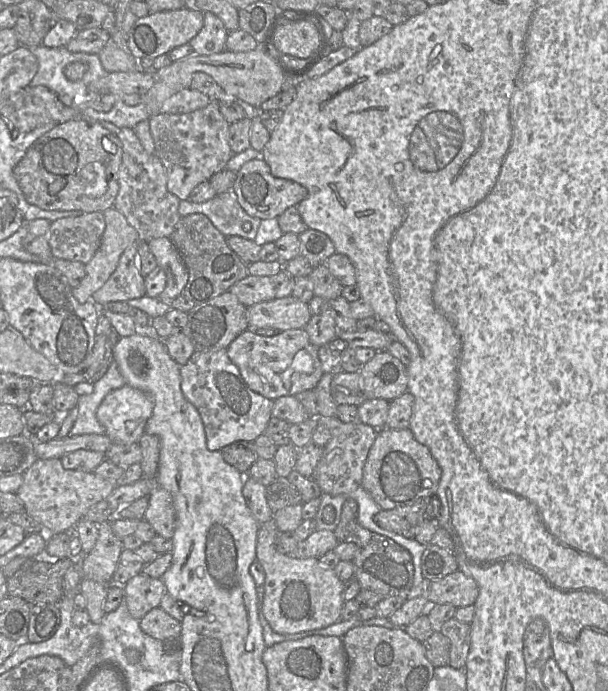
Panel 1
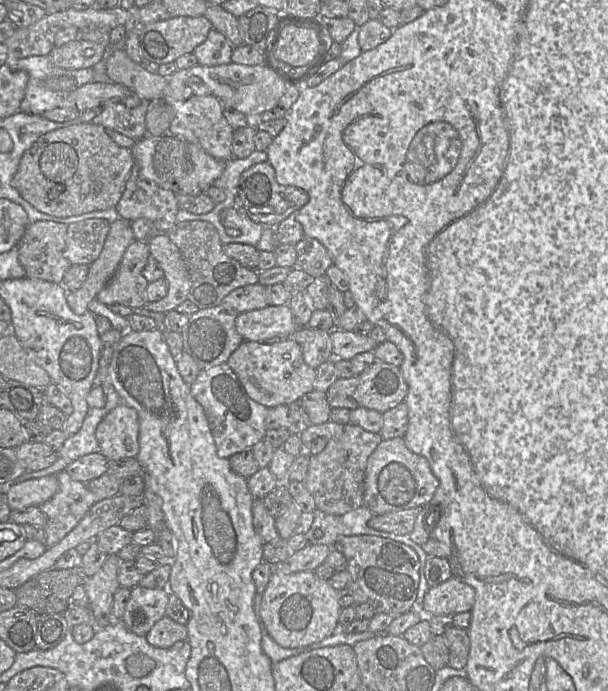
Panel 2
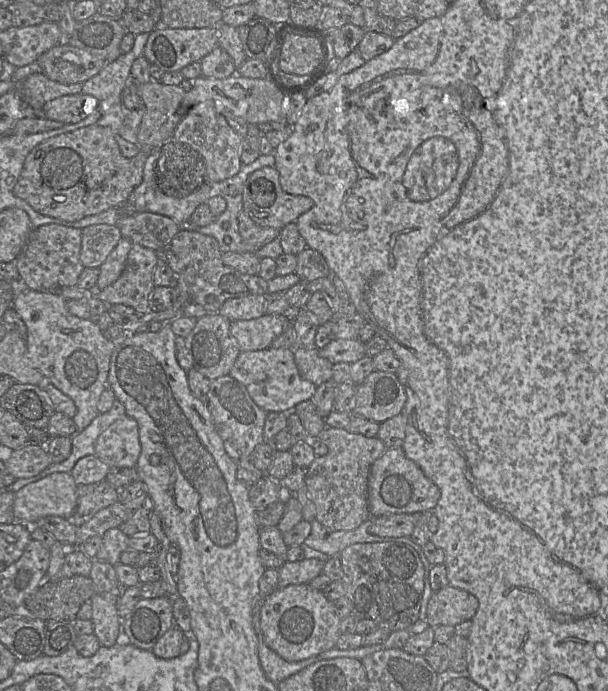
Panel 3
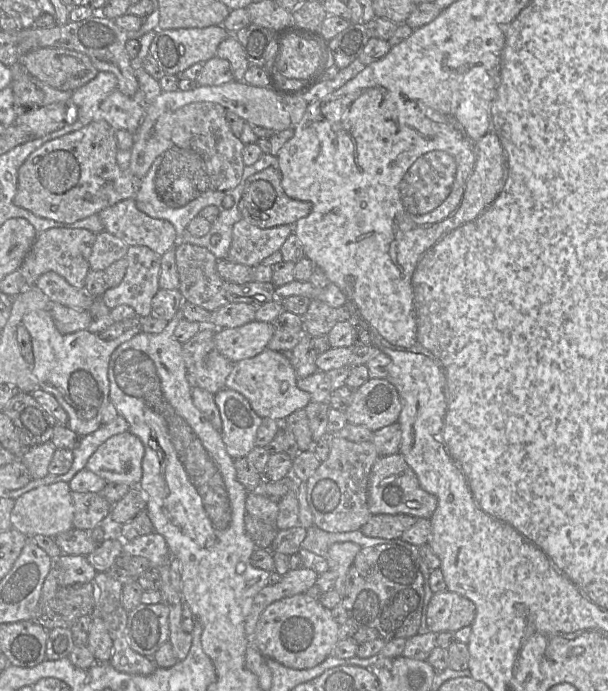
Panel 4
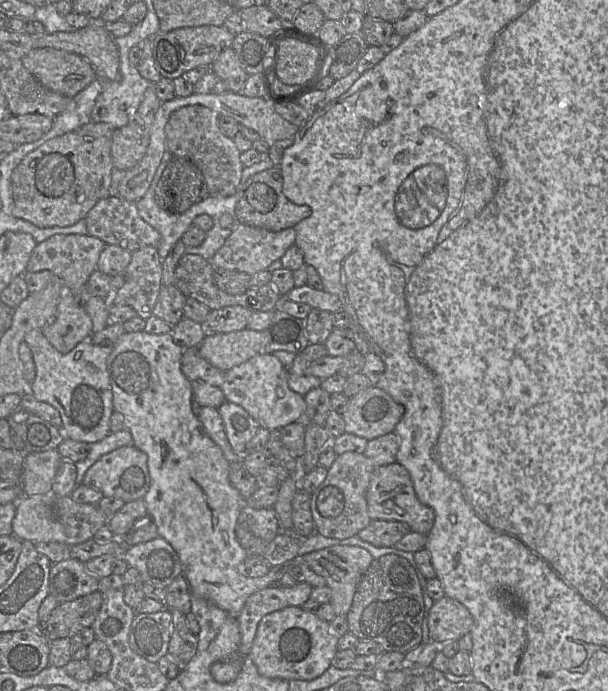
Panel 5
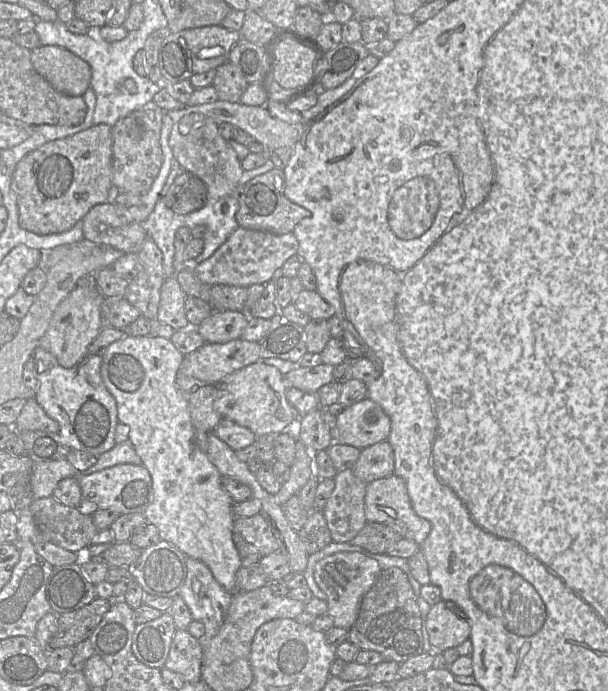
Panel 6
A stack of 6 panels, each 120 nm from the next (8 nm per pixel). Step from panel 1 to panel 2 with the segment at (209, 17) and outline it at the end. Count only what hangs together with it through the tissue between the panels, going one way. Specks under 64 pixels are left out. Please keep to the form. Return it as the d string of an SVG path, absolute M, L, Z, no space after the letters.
M212 28L207 39L195 48L194 54L201 65L219 66L232 62L233 49L228 39Z

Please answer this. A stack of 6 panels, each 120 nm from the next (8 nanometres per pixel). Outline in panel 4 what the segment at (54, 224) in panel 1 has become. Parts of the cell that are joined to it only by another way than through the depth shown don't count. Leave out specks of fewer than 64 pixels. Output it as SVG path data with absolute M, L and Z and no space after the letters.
M105 230L97 233L89 258L90 269L104 271L115 261L125 257L128 248L125 242Z

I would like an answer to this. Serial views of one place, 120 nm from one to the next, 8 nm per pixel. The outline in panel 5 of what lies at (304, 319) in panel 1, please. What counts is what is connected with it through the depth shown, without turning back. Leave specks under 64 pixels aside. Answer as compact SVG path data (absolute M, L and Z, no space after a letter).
M249 328L229 333L207 333L198 352L202 358L223 372L263 352L267 330Z

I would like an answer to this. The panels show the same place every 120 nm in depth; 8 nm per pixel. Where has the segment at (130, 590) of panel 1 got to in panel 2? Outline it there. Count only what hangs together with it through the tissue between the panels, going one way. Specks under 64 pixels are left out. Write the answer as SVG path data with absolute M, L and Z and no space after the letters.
M140 585L131 588L121 621L130 632L146 637L154 624L166 615L169 595L168 589L149 589Z

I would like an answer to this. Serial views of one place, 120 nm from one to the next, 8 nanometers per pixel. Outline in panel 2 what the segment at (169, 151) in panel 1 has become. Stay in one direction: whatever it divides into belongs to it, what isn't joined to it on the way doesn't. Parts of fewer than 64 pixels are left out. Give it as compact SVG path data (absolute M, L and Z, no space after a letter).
M189 143L188 147L194 170L180 182L179 194L196 196L201 192L206 192L221 176L227 162L212 157L197 144Z

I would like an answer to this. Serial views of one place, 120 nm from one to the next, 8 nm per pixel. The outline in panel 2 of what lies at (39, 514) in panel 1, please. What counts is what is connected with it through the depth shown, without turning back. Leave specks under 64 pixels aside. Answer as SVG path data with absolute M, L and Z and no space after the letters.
M66 470L55 476L59 483L58 491L51 499L39 505L47 517L44 526L47 548L59 543L73 530L96 502L86 483L72 479Z

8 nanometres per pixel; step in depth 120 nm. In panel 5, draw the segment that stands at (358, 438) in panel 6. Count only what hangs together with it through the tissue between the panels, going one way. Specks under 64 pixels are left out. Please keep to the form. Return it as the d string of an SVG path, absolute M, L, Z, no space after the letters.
M370 385L349 399L342 413L344 432L372 440L391 433L404 414L404 406L378 386Z

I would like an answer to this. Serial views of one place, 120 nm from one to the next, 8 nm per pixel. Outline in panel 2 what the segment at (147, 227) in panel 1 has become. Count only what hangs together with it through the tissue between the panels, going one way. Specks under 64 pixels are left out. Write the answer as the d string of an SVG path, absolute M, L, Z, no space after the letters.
M134 162L125 191L116 206L120 217L129 222L147 219L155 225L157 232L168 233L177 223L179 209L175 193L140 178Z

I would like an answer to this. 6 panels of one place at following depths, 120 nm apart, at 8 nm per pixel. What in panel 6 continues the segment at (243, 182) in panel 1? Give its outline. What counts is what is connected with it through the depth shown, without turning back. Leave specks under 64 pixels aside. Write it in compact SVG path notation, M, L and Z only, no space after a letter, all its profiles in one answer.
M274 167L270 171L249 180L244 186L238 187L239 208L236 221L242 228L262 230L276 235L293 232L296 224L303 218L310 217L311 212L298 204L293 203L284 195L285 175L283 169Z

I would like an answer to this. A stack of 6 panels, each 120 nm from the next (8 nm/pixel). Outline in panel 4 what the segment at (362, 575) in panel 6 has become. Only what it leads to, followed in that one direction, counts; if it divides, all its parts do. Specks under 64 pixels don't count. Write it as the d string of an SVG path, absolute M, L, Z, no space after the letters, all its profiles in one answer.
M351 542L335 543L330 546L327 554L327 563L329 570L336 573L335 590L344 597L346 589L346 577L354 562L356 555L362 547Z

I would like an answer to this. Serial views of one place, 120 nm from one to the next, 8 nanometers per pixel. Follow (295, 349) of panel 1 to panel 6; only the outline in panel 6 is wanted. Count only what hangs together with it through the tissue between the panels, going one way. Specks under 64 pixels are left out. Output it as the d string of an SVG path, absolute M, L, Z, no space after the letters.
M259 360L222 378L215 384L214 409L222 419L230 420L240 426L246 427L256 436L291 432L295 430L300 416L287 400L287 388L284 382L284 375L276 367Z

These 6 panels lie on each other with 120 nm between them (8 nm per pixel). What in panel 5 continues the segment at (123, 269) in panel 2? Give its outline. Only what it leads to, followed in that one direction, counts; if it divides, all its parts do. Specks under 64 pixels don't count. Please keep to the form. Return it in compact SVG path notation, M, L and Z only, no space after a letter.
M147 246L131 253L124 283L113 292L110 303L130 306L146 320L153 315L161 287L162 260L156 247Z

